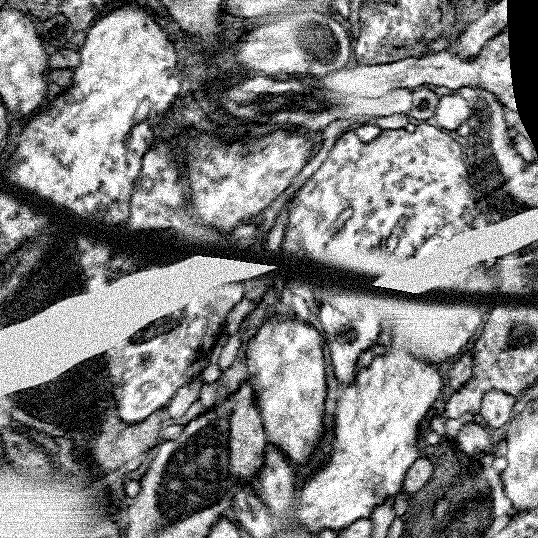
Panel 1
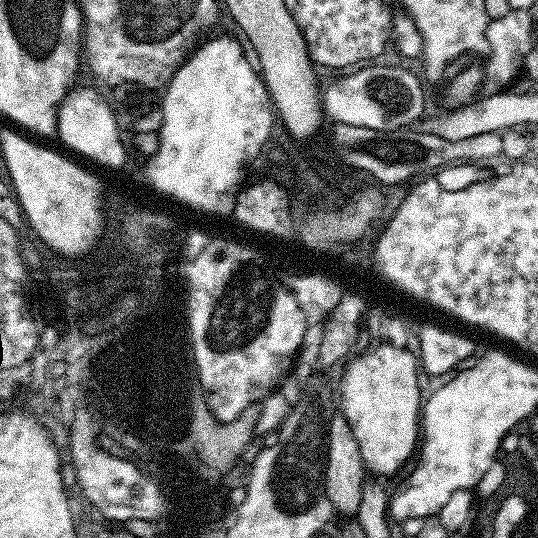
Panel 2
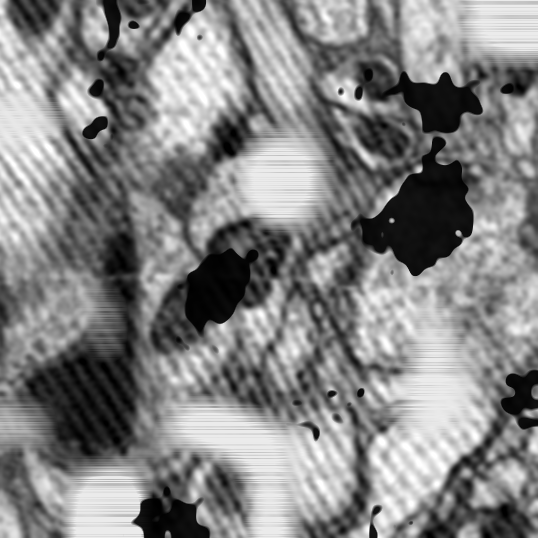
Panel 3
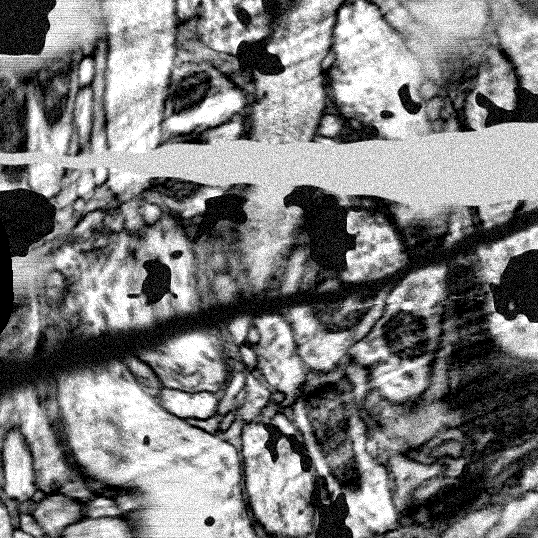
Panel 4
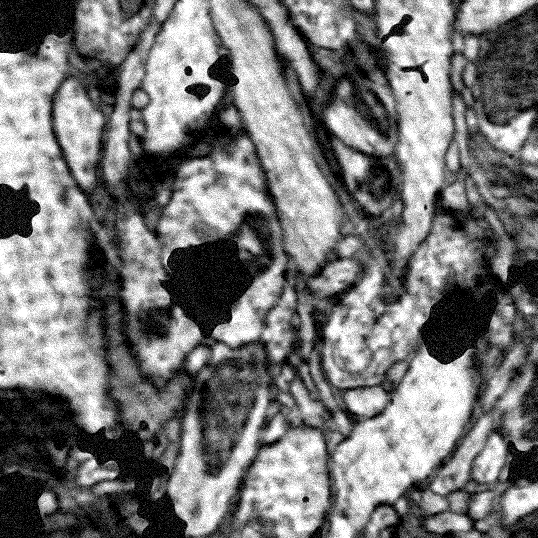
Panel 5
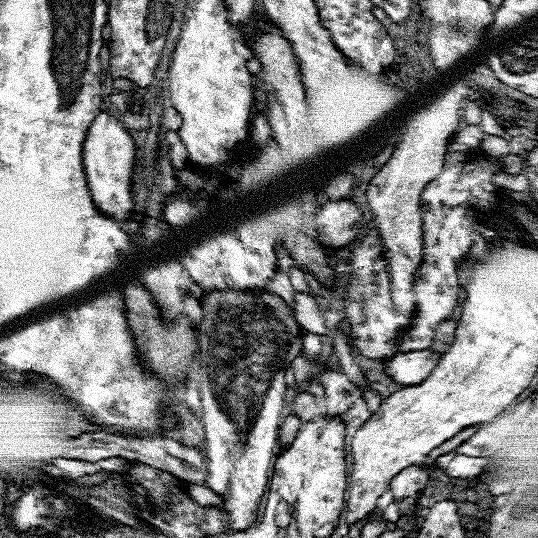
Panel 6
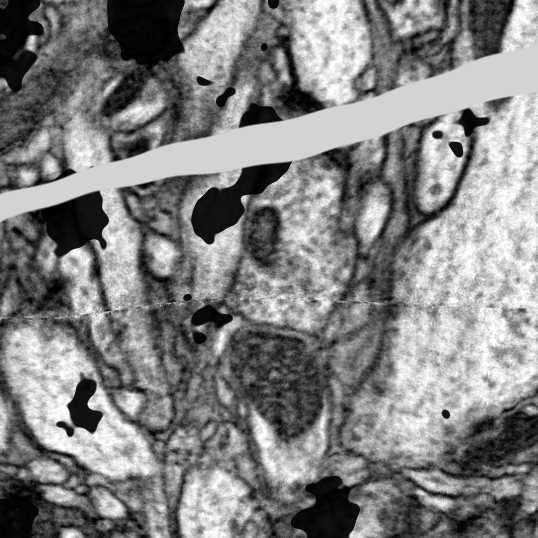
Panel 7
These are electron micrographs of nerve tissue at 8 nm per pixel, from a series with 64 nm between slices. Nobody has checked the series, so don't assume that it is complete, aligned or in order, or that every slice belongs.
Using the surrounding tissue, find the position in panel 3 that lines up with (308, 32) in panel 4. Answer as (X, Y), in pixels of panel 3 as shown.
(257, 19)

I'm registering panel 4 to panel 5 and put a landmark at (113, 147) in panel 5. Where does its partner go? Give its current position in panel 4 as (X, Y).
(461, 213)

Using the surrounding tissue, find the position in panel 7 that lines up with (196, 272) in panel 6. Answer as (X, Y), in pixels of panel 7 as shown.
(316, 330)

